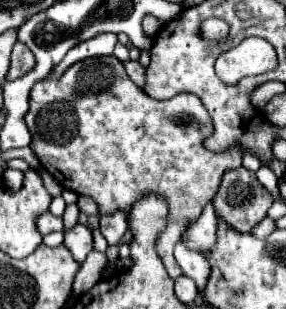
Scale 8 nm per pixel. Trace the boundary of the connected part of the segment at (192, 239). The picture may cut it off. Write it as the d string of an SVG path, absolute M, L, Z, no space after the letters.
M212 202L206 204L206 210L200 214L196 224L184 234L182 242L190 250L206 250L216 242L216 214Z

